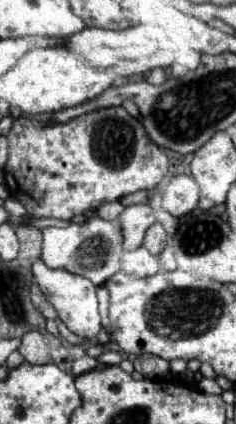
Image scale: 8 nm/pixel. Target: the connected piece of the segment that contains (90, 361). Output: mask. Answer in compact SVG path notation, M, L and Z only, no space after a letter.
M82 357L82 359L78 359L74 365L72 365L72 373L74 375L80 375L80 373L86 373L86 371L90 371L90 369L94 369L98 365L98 361L94 359L94 357Z

